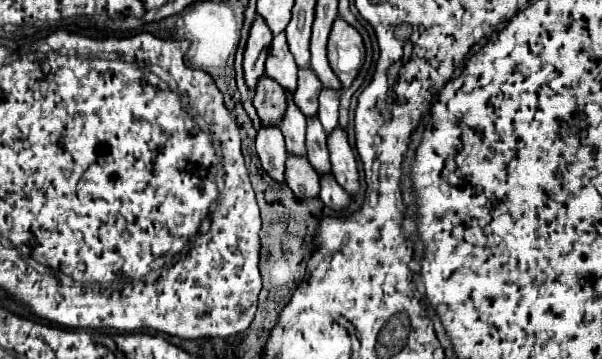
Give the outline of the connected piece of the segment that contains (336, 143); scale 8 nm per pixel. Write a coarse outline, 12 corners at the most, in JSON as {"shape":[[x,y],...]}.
{"shape":[[345,129],[331,135],[331,173],[347,193],[359,189],[359,173]]}

